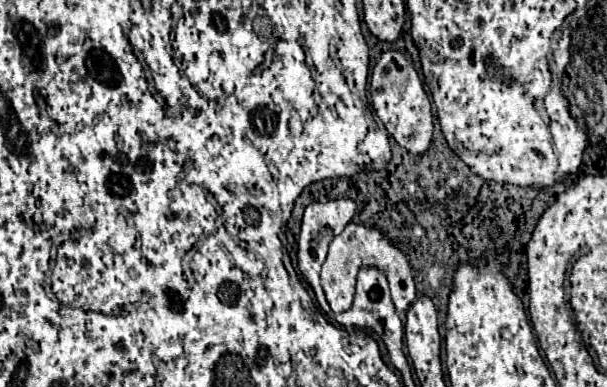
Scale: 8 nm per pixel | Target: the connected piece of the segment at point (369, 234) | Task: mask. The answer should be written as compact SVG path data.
M347 224L345 230L335 236L329 244L329 254L327 260L323 264L321 272L327 272L327 276L331 276L331 280L347 280L347 284L355 284L357 272L361 266L371 266L371 264L379 264L379 268L383 268L387 272L387 280L391 284L391 296L393 296L393 304L397 308L397 312L405 312L415 296L415 282L413 282L413 272L411 266L407 262L407 258L403 256L403 252L395 250L383 236L379 230L375 228L367 228L363 224Z

